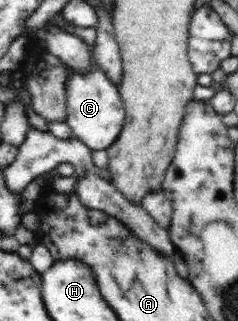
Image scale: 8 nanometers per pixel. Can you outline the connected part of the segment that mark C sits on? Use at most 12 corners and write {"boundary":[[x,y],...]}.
{"boundary":[[94,64],[71,70],[67,124],[92,152],[119,137],[119,88]]}

